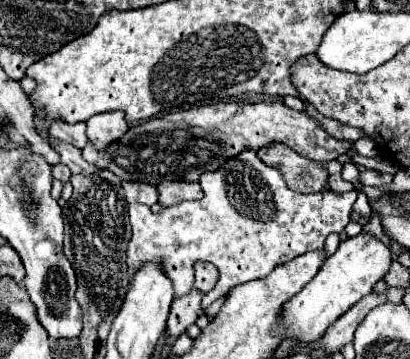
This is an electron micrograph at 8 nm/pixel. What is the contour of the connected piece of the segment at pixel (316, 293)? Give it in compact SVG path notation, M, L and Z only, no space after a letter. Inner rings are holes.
M361 232L353 238L343 240L337 252L323 262L317 276L295 298L291 298L285 304L285 310L281 316L281 322L287 328L285 336L297 338L301 342L305 340L313 342L321 338L321 332L325 332L325 328L333 320L345 314L363 296L371 294L371 288L375 286L375 282L379 282L389 272L391 262L393 262L391 248L369 232Z

